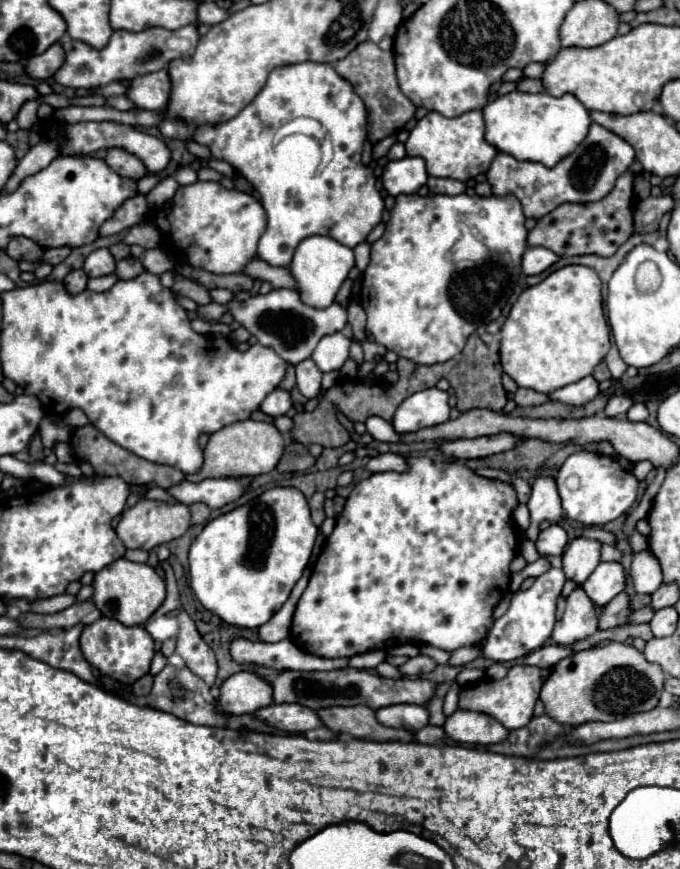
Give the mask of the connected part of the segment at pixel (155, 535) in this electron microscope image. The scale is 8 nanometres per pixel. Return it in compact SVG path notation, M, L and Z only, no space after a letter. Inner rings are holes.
M140 499L132 509L126 509L122 515L122 521L116 527L118 537L122 539L126 549L154 549L162 543L168 543L172 539L178 539L186 533L190 527L190 509L182 503L166 503L166 501L150 501Z

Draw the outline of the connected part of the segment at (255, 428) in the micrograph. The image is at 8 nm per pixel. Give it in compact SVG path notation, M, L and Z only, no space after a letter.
M238 421L210 435L208 445L204 449L204 465L198 473L186 475L188 481L202 481L208 477L254 477L262 473L270 473L284 451L284 435L272 425L264 421Z

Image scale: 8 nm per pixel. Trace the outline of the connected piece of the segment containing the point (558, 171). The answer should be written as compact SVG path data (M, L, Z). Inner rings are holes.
M592 123L586 139L560 163L546 167L534 161L518 161L512 155L498 153L486 173L494 195L516 195L524 207L526 217L540 219L562 203L588 203L608 195L616 179L634 163L634 149L628 141L610 133L606 127Z

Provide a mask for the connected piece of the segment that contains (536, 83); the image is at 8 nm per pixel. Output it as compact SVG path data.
M522 79L522 81L518 81L518 89L526 91L526 93L542 93L544 85L540 79Z

